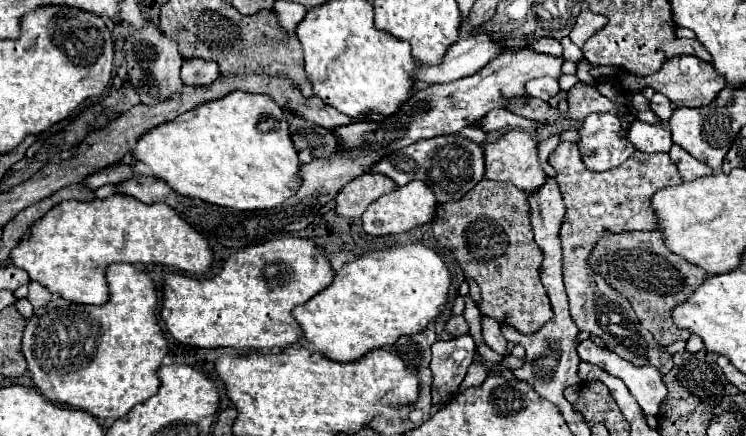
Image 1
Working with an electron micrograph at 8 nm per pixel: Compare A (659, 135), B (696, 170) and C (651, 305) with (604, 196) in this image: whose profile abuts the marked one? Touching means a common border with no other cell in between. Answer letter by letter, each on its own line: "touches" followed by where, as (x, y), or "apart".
A: touches (650, 153)
B: touches (676, 166)
C: touches (619, 291)

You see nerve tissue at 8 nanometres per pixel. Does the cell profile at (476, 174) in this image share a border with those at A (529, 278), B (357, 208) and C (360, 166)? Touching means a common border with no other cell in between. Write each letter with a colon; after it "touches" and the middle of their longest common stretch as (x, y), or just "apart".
A: touches (464, 194)
B: touches (386, 175)
C: touches (412, 143)

